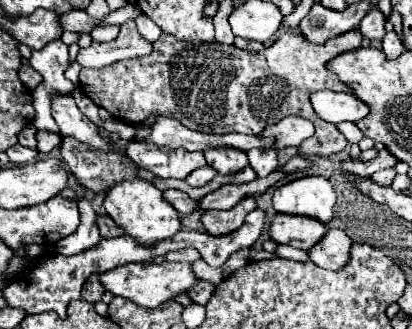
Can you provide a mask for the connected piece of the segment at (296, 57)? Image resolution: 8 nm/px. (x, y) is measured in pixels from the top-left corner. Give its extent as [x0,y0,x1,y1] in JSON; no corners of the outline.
[80,30,362,156]

